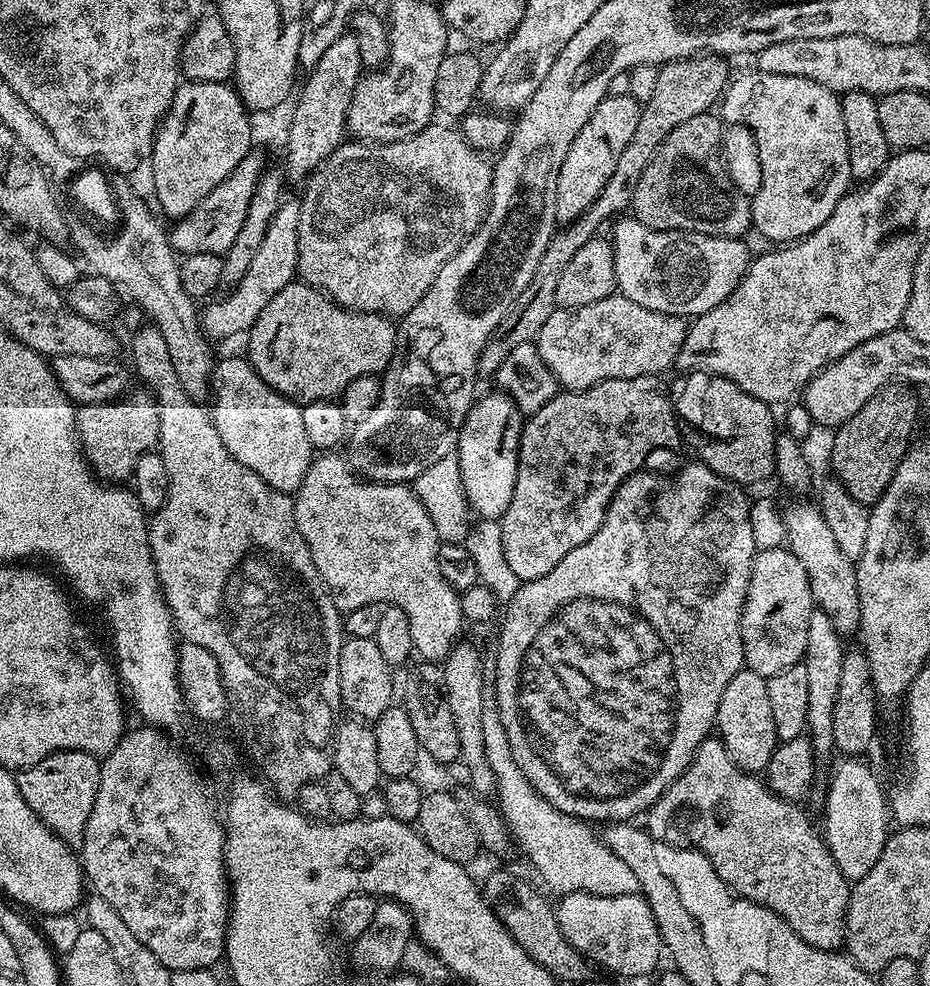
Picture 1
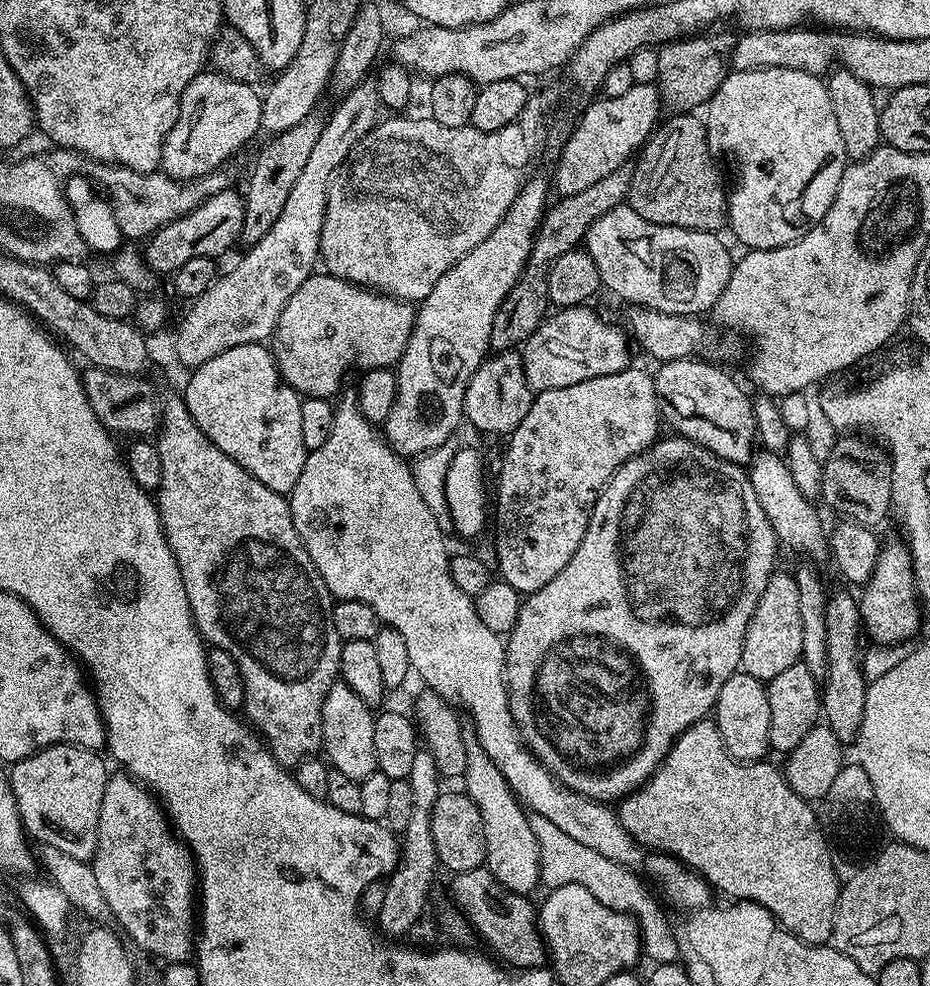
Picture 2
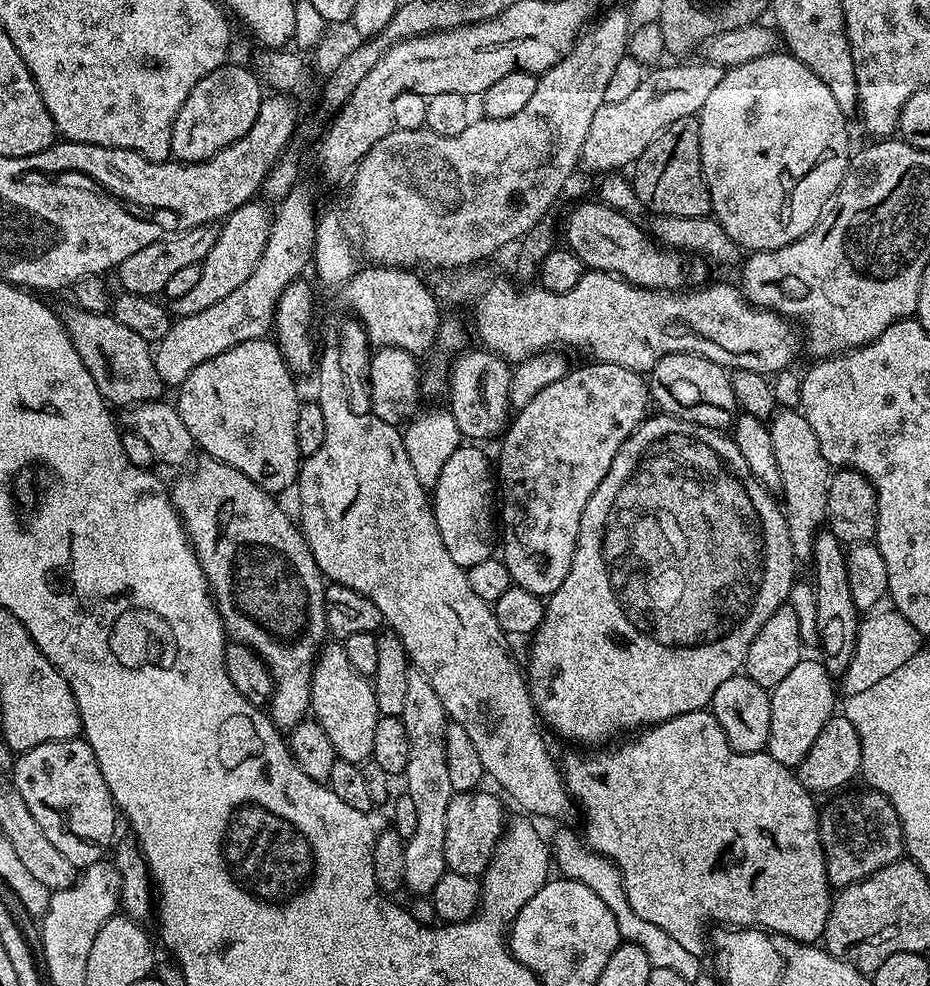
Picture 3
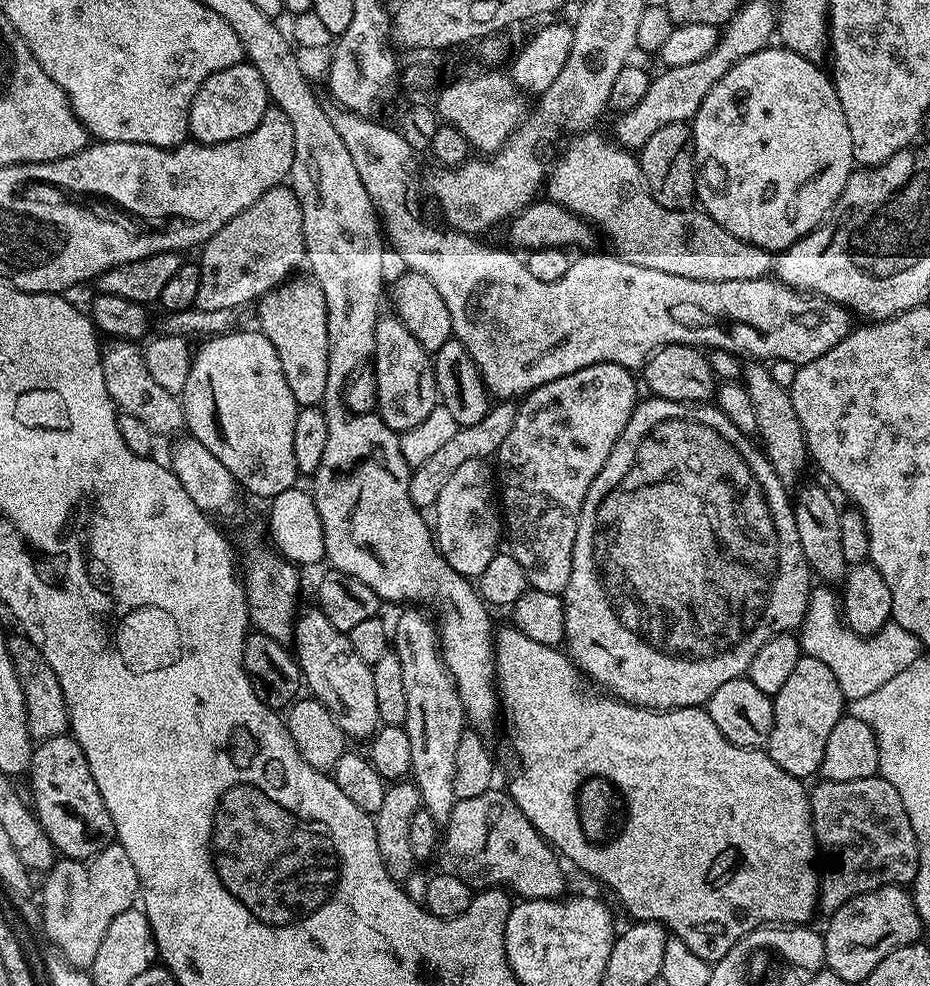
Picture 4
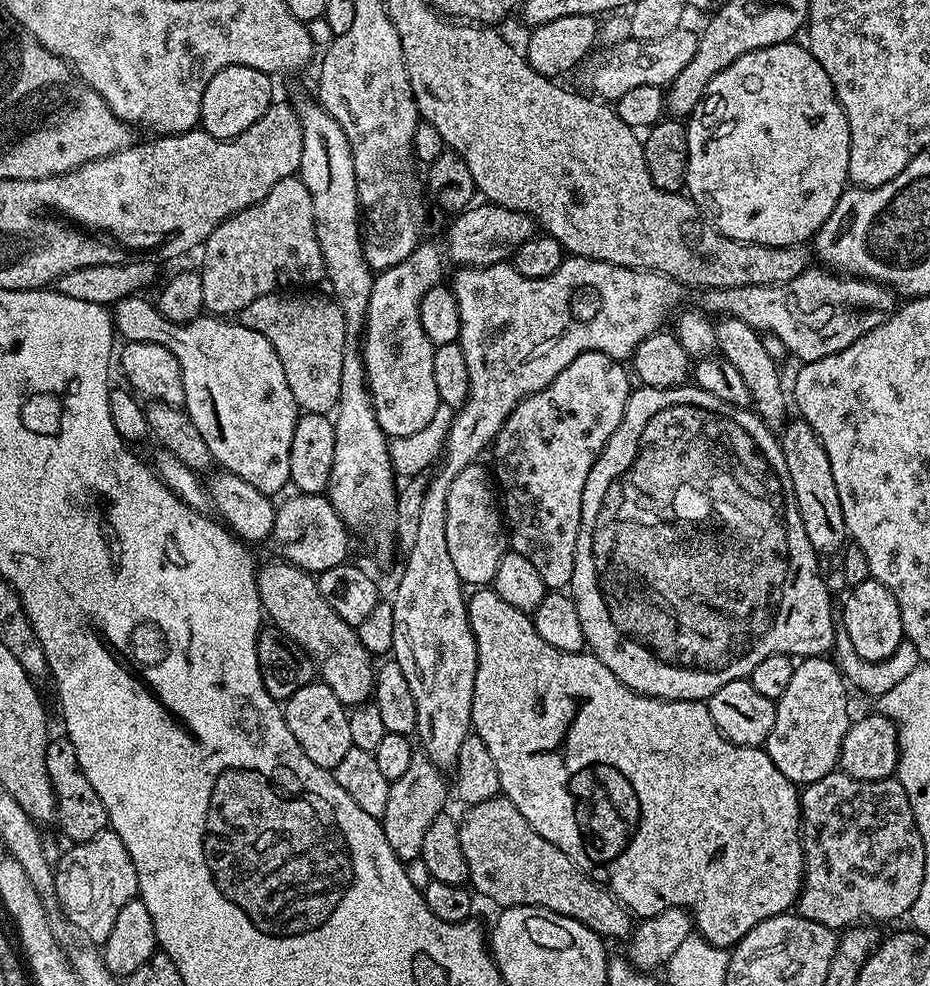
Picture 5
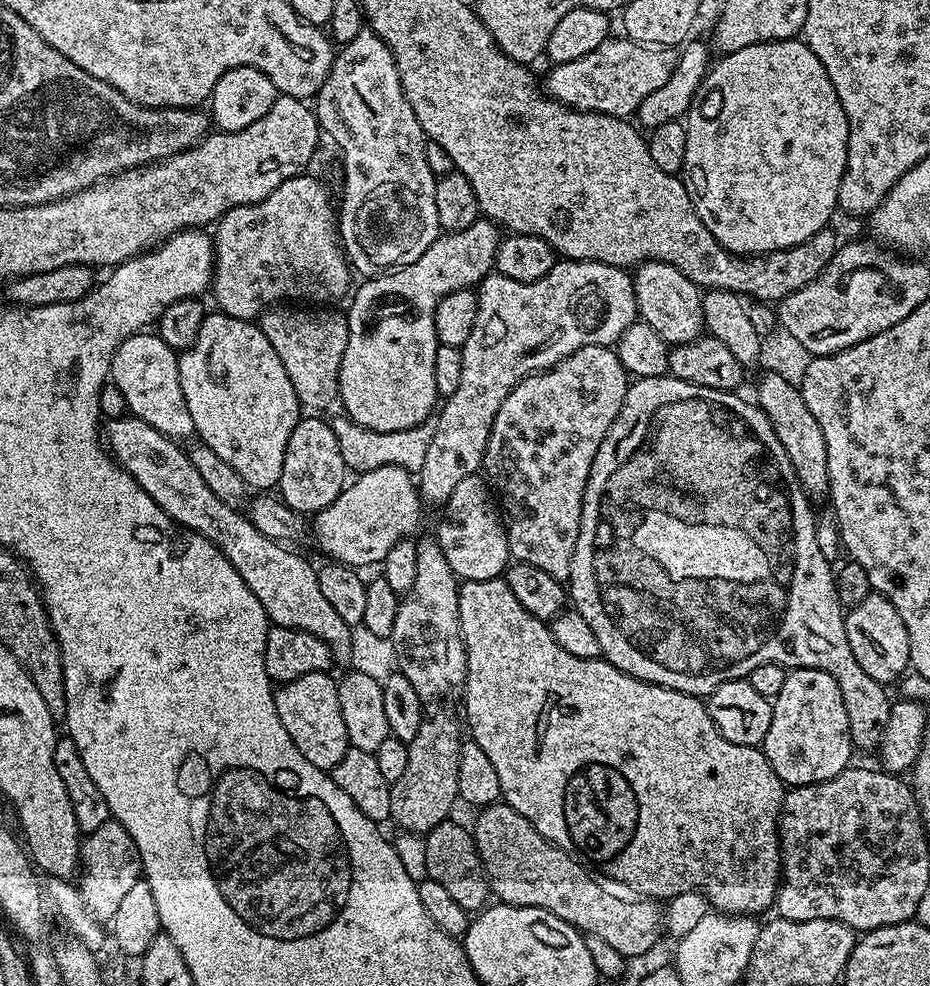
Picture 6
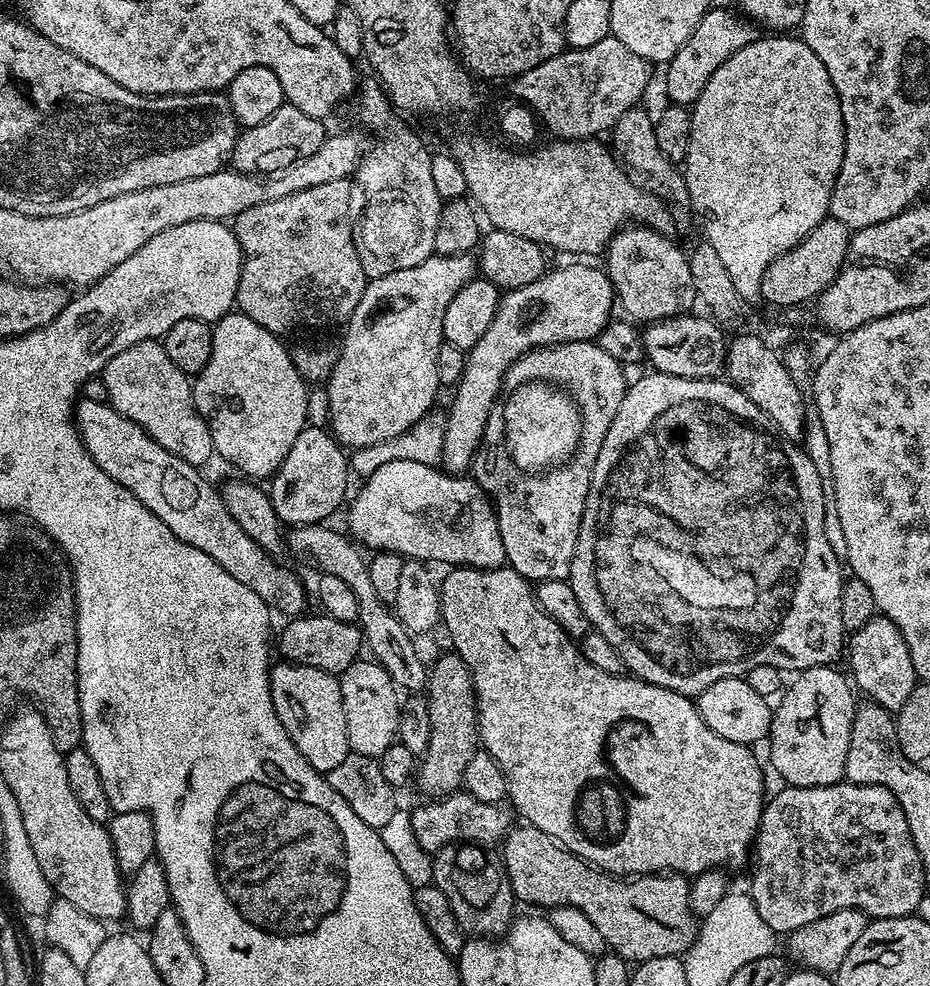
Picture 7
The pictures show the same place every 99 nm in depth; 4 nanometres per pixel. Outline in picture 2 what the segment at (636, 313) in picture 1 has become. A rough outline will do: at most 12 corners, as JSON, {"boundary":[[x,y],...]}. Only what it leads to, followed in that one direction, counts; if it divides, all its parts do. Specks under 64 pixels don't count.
{"boundary":[[581,306],[524,341],[533,393],[630,367],[629,333]]}

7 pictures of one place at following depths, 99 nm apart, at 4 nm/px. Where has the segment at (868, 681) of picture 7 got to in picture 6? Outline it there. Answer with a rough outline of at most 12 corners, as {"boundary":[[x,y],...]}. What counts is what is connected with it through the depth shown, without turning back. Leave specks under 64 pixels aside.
{"boundary":[[879,592],[849,607],[846,638],[885,686],[909,671],[910,634]]}

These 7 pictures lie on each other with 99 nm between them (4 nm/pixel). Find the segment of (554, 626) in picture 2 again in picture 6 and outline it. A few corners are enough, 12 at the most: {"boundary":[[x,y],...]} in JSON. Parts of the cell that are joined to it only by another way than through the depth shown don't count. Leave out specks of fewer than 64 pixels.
{"boundary":[[629,383],[566,581],[603,659],[706,698],[858,666],[751,399]]}

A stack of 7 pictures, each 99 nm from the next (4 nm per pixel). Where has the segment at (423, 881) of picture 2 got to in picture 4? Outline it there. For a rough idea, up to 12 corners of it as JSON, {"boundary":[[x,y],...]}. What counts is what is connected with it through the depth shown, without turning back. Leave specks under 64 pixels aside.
{"boundary":[[416,606],[394,624],[406,686],[411,779],[434,822],[456,805],[466,731],[437,625]]}

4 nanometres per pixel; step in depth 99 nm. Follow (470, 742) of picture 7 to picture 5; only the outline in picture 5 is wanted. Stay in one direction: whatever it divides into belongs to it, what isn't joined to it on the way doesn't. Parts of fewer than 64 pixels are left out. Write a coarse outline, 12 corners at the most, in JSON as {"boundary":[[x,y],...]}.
{"boundary":[[423,754],[391,781],[382,830],[399,860],[420,859],[422,834],[450,784]]}

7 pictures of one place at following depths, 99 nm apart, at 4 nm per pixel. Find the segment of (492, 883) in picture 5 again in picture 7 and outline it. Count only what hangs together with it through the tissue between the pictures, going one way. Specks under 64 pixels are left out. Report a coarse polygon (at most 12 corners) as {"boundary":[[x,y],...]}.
{"boundary":[[524,822],[502,863],[521,905],[574,906],[629,962],[683,957],[690,880],[617,878]]}

